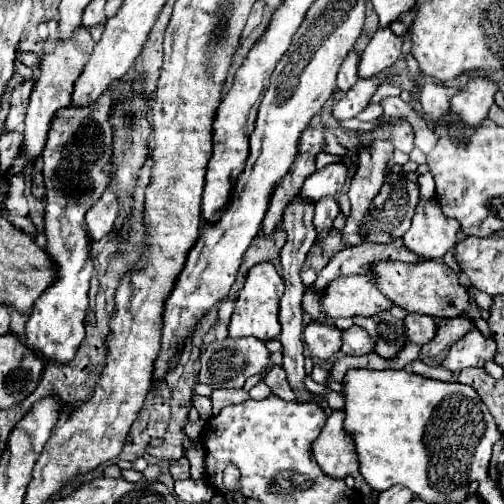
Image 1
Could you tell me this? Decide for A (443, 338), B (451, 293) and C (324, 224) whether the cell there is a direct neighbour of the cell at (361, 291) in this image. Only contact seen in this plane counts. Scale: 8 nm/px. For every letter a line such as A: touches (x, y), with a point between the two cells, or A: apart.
A: apart
B: touches (382, 291)
C: apart

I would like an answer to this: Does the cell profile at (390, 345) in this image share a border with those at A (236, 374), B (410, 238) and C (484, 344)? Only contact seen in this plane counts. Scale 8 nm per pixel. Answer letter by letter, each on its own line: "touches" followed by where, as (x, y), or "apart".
A: apart
B: apart
C: apart

